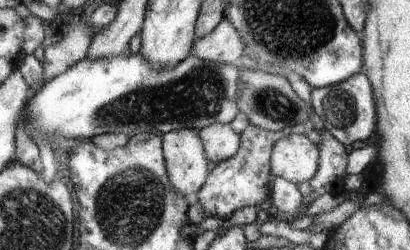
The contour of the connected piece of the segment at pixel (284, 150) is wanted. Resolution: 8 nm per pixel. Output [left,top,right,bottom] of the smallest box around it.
[270,134,320,184]

